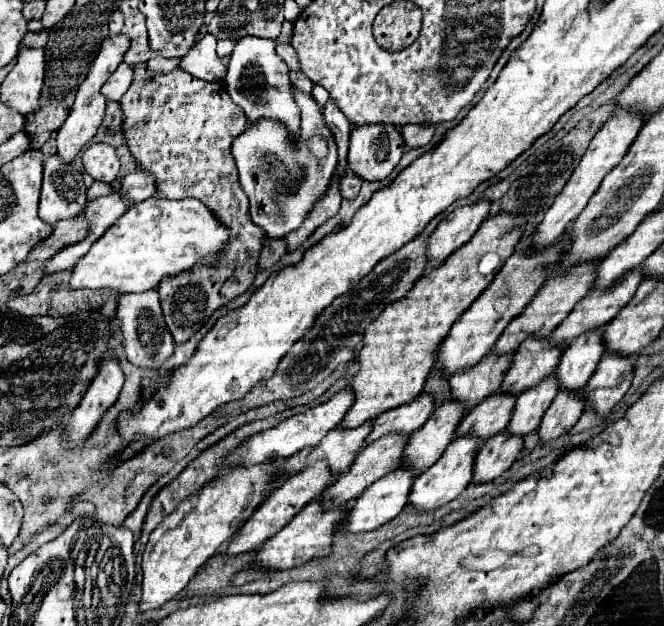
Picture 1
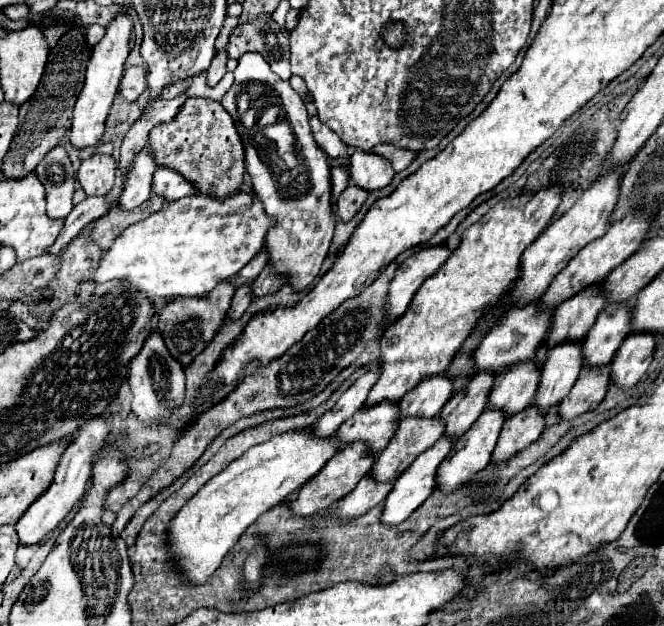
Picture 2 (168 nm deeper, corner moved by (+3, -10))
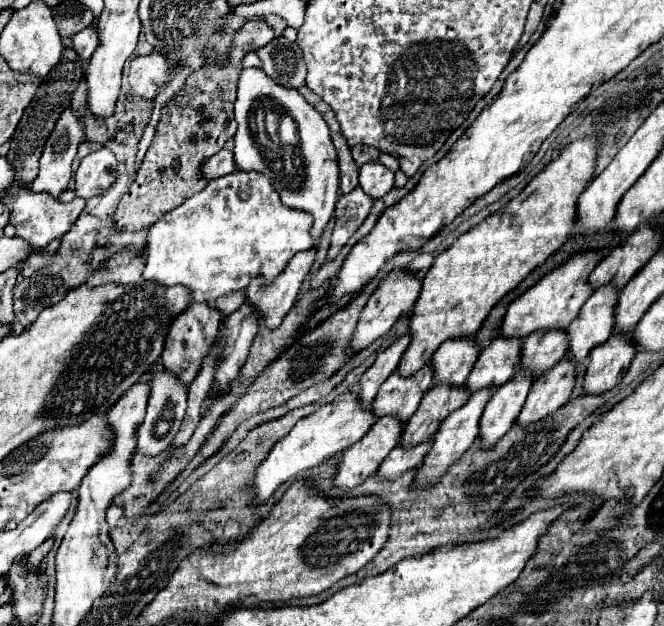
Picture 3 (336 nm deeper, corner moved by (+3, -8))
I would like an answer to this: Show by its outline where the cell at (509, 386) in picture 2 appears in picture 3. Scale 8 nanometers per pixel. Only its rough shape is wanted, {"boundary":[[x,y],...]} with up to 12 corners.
{"boundary":[[565,329],[523,341],[521,369],[543,373],[567,355]]}

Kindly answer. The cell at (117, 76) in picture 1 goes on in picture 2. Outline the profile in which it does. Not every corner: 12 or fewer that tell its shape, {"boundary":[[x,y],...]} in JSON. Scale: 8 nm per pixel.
{"boundary":[[131,67],[123,73],[119,95],[137,101],[145,89],[145,69]]}

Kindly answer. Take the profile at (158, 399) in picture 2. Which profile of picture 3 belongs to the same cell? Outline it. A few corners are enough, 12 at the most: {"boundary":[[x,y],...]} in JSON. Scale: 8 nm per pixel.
{"boundary":[[151,371],[137,453],[163,453],[187,409],[187,387]]}

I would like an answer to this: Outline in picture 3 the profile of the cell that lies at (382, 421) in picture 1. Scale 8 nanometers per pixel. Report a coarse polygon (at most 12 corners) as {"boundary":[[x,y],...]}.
{"boundary":[[473,337],[445,341],[431,359],[435,383],[463,385],[479,357]]}

